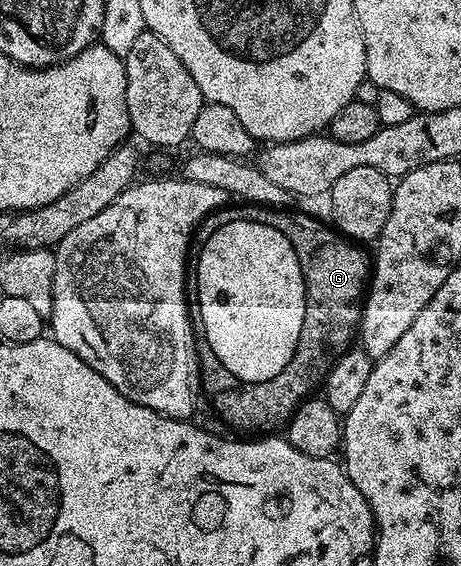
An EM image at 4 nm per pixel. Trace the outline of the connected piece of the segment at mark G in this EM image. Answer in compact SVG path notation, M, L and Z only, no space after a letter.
M230 204L206 215L194 231L193 241L201 244L229 222L262 222L281 232L292 244L302 269L306 289L304 328L300 328L300 340L292 360L272 380L241 382L232 372L220 364L216 352L205 336L195 337L194 347L198 353L198 376L203 395L214 397L214 410L242 436L270 436L281 431L289 423L299 406L311 397L314 382L321 383L339 358L351 349L353 340L362 324L362 307L372 277L372 262L359 243L349 239L333 225L321 222L310 214L293 214L290 208L271 208L257 204Z

